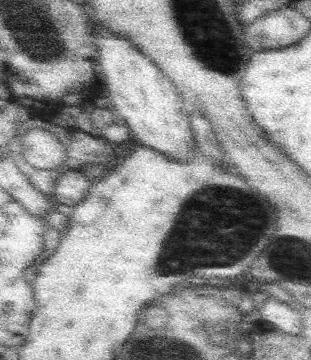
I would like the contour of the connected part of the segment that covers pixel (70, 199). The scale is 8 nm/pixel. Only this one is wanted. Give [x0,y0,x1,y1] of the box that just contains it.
[53,170,92,206]

